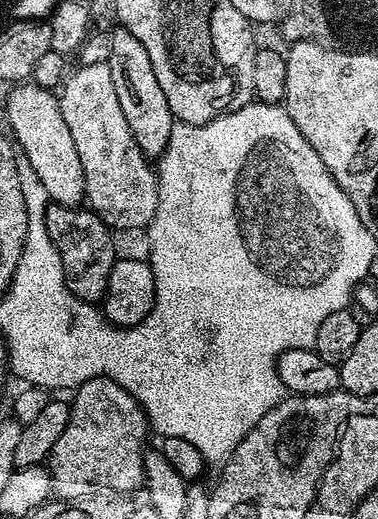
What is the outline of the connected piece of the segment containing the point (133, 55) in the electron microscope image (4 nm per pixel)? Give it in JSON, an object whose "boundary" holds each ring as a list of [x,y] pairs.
{"boundary":[[[128,33],[121,34],[114,35],[108,60],[112,81],[116,85],[116,97],[120,97],[120,105],[124,109],[124,121],[128,121],[128,129],[132,129],[136,145],[147,160],[154,161],[164,153],[176,120],[172,109],[168,109],[168,97],[164,97],[164,89],[160,89],[160,81],[156,81],[148,49],[144,49],[144,45],[136,41],[136,37]]]}

